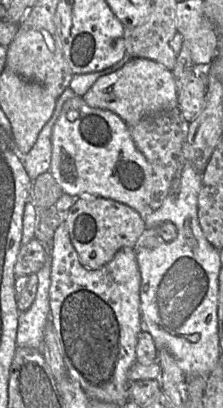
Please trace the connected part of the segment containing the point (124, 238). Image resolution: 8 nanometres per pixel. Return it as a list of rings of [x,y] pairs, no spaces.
[[[79,197],[66,212],[63,223],[80,263],[91,270],[103,267],[122,248],[135,247],[146,228],[144,217],[136,210],[103,197]]]

